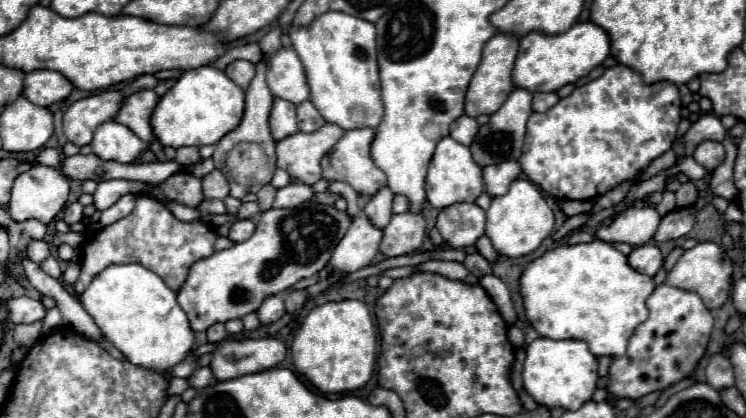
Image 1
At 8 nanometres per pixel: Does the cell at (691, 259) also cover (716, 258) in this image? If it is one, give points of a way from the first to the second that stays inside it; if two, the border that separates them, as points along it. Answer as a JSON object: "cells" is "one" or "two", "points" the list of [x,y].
{"cells":"one","points":[[713,260]]}

